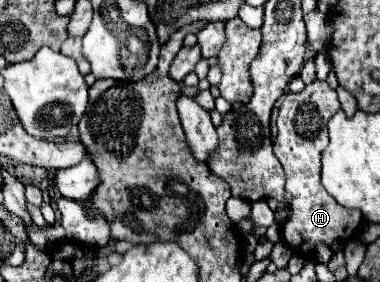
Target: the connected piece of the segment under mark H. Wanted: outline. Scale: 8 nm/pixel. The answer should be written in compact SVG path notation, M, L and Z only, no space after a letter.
M314 80L302 92L288 92L278 110L278 136L274 140L274 154L286 172L286 192L292 194L290 216L282 226L284 242L300 250L304 256L316 250L318 242L332 244L334 240L350 240L362 224L362 212L340 206L320 182L320 158L328 144L328 118L340 110L336 90L328 82Z

